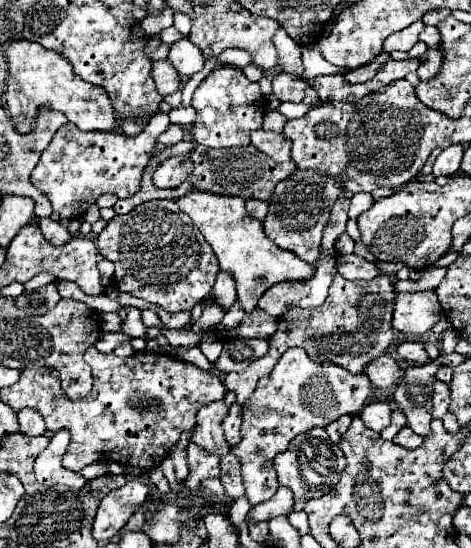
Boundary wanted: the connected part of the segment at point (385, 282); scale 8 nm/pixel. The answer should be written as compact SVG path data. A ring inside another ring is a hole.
M341 274L333 278L333 284L329 288L329 296L323 302L323 306L315 310L293 306L287 310L287 314L281 314L277 320L277 332L269 338L269 352L251 362L251 366L241 374L227 374L225 386L237 394L237 404L245 404L249 396L255 390L255 384L259 378L267 376L277 360L287 352L287 348L303 348L313 362L335 362L337 366L343 366L351 370L353 374L365 372L367 364L381 356L387 346L393 340L391 330L391 314L393 314L393 292L395 282L391 276L377 276L373 280L359 280L349 282Z

